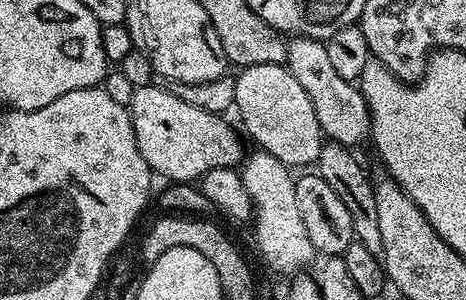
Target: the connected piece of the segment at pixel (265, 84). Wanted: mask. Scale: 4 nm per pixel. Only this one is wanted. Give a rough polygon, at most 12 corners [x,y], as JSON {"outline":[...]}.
{"outline":[[287,65],[245,66],[235,109],[259,149],[311,167],[322,145]]}

